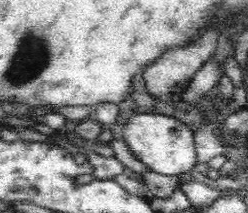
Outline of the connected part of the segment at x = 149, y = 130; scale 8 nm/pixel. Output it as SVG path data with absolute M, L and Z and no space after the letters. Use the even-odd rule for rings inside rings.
M135 113L126 120L123 138L133 156L151 172L175 176L190 172L197 161L193 145L193 131L170 116L157 113Z

